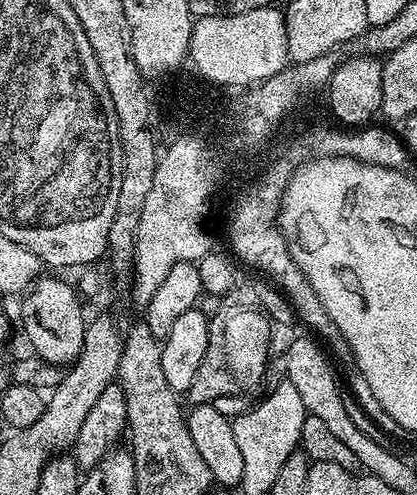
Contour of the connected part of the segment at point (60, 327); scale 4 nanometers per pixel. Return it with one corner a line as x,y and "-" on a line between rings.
45,274
34,280
28,291
24,293
23,299
25,299
25,301
21,304
21,324
25,327
26,338
33,343
34,350
32,351
37,358
46,360
47,363
69,366
81,356
87,315
85,316
85,308
81,305
82,297
79,295
78,289
74,287
74,285
73,289
67,281
60,280
60,278
57,277
60,275
49,275
53,276

